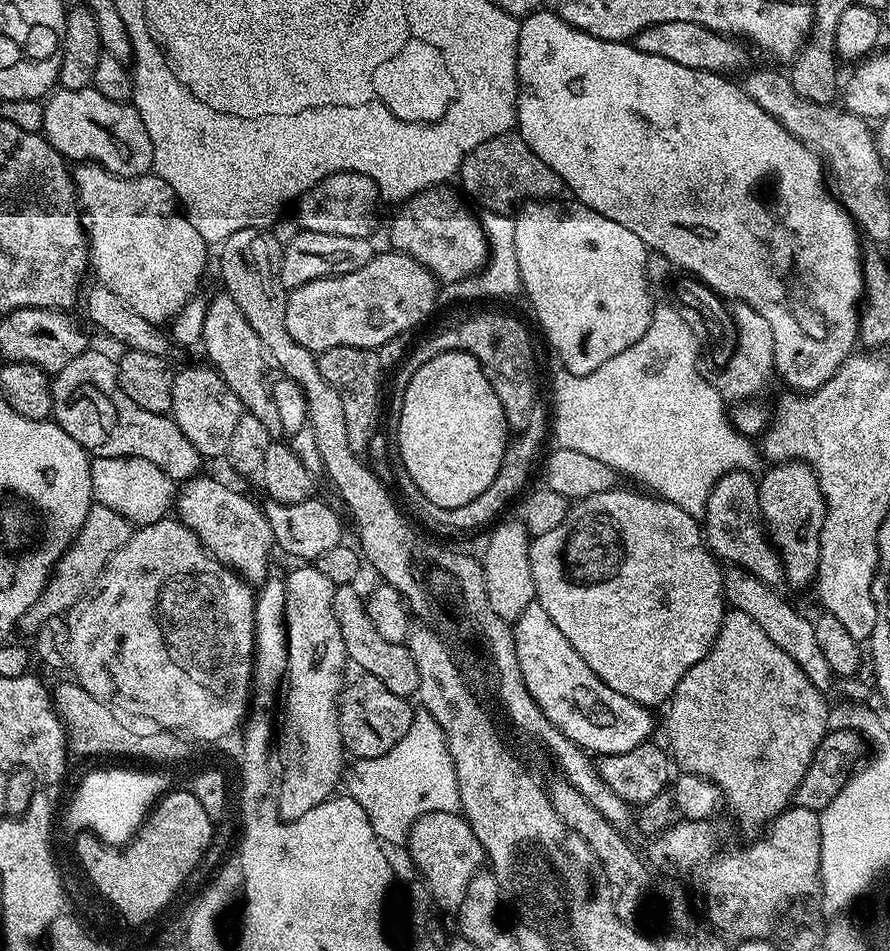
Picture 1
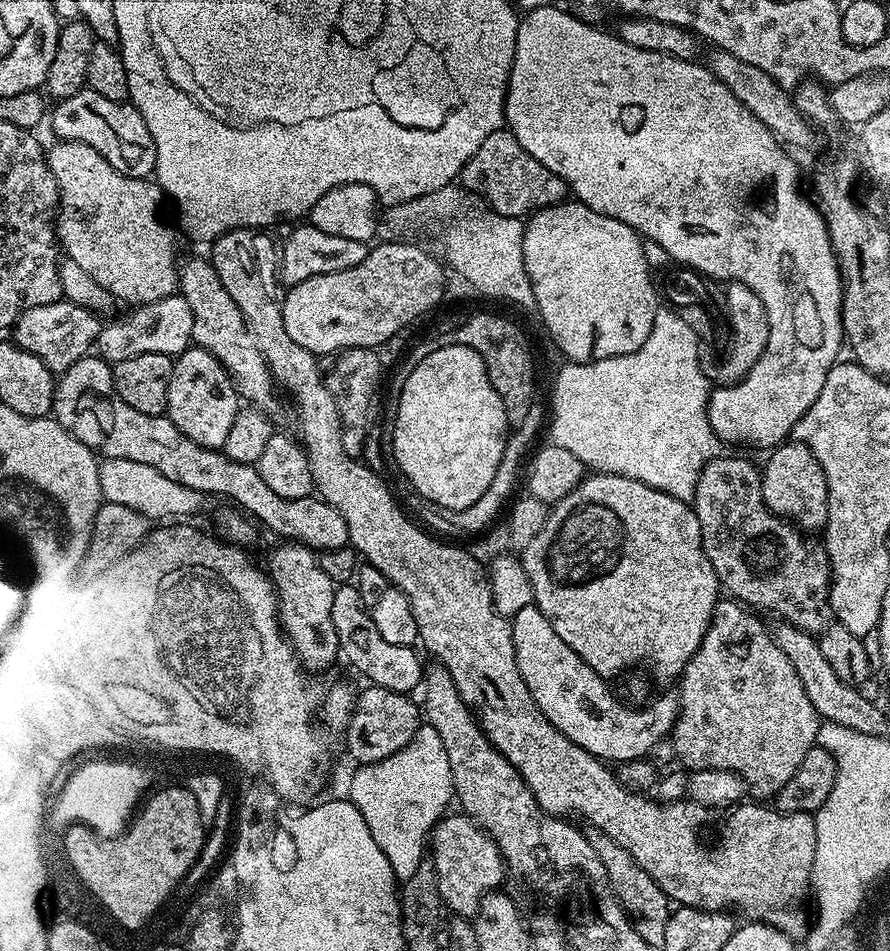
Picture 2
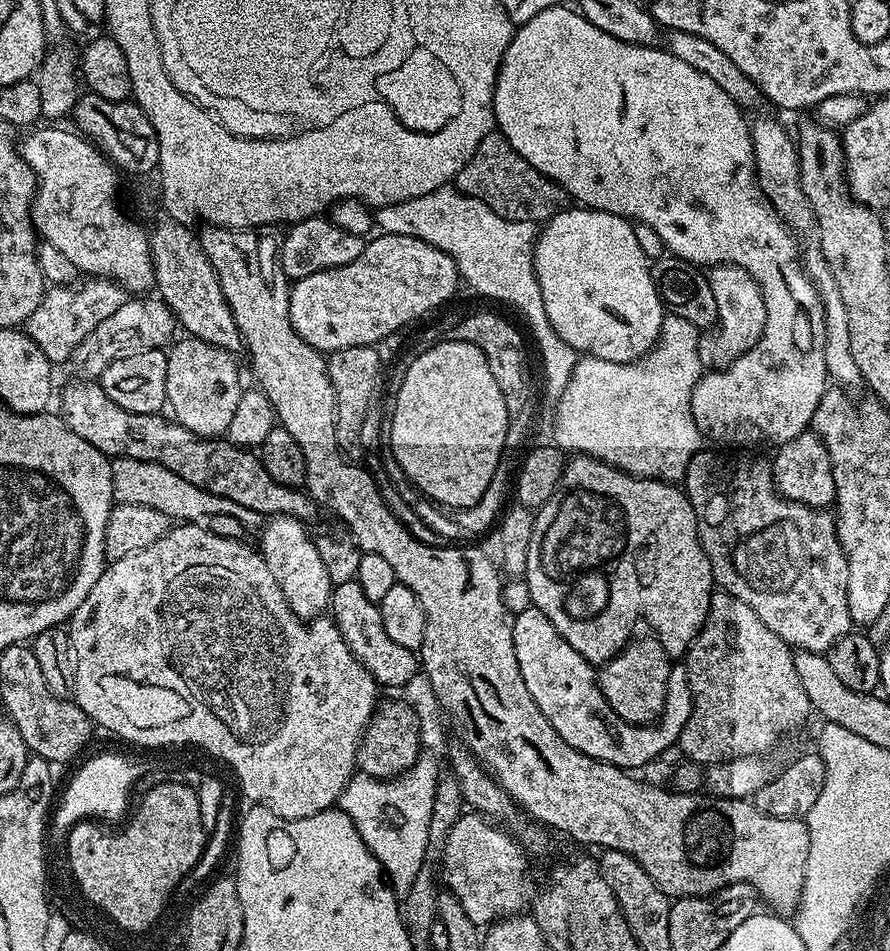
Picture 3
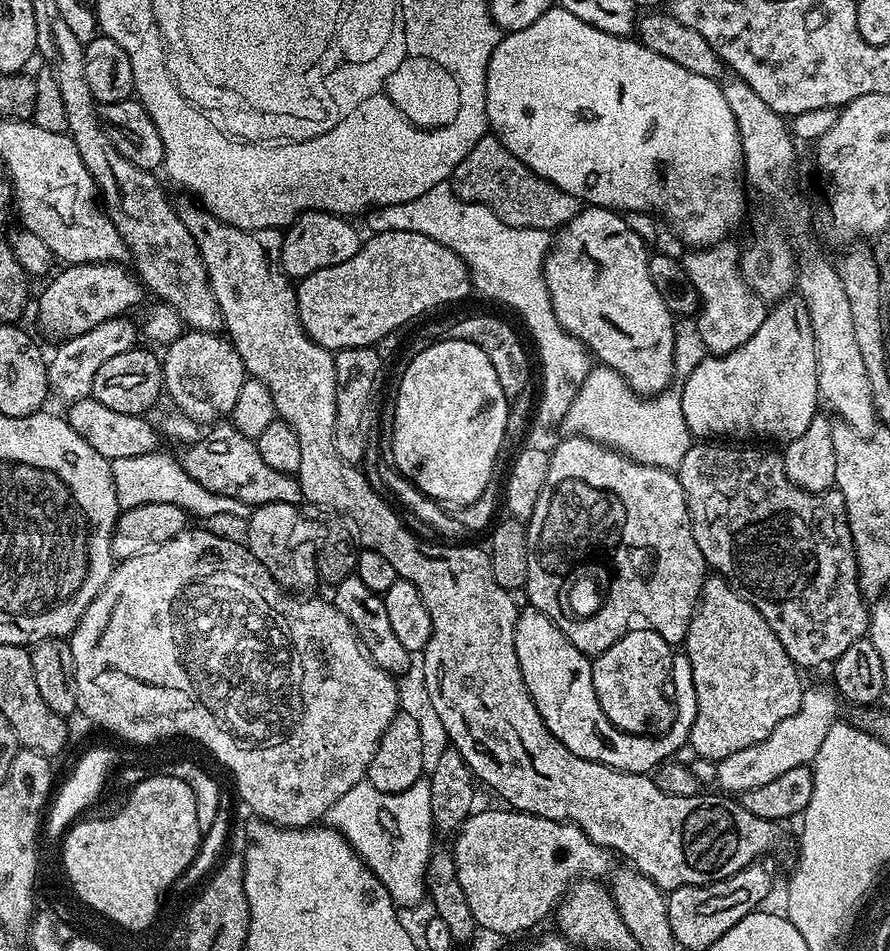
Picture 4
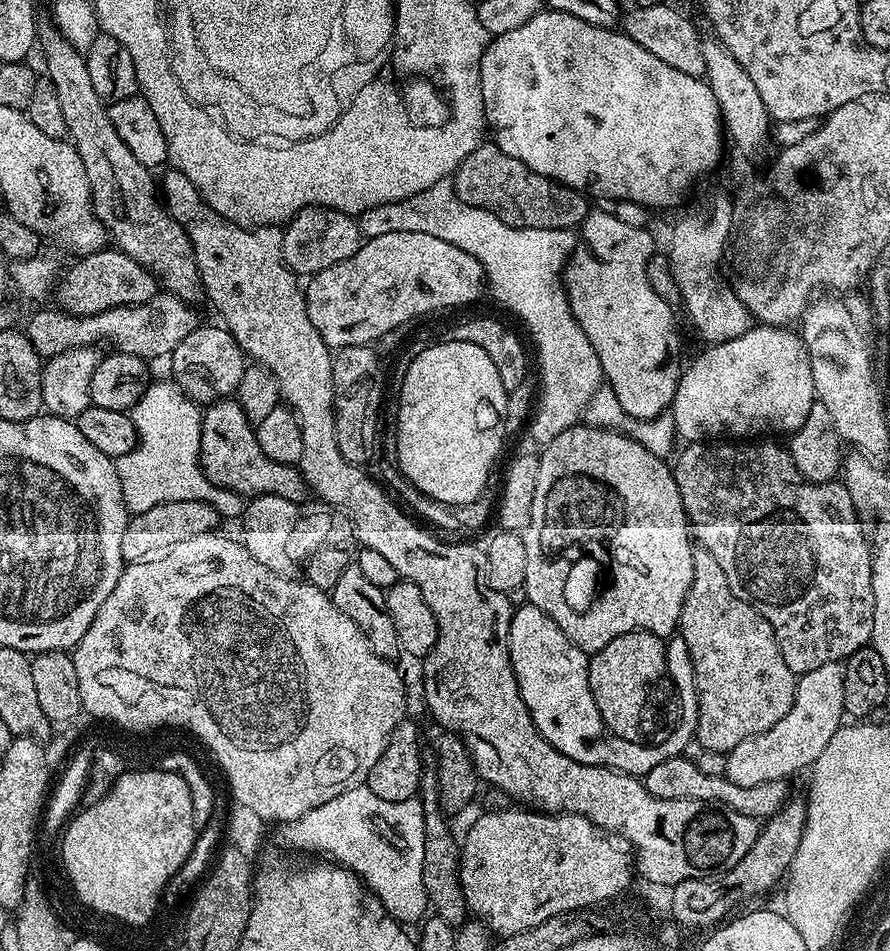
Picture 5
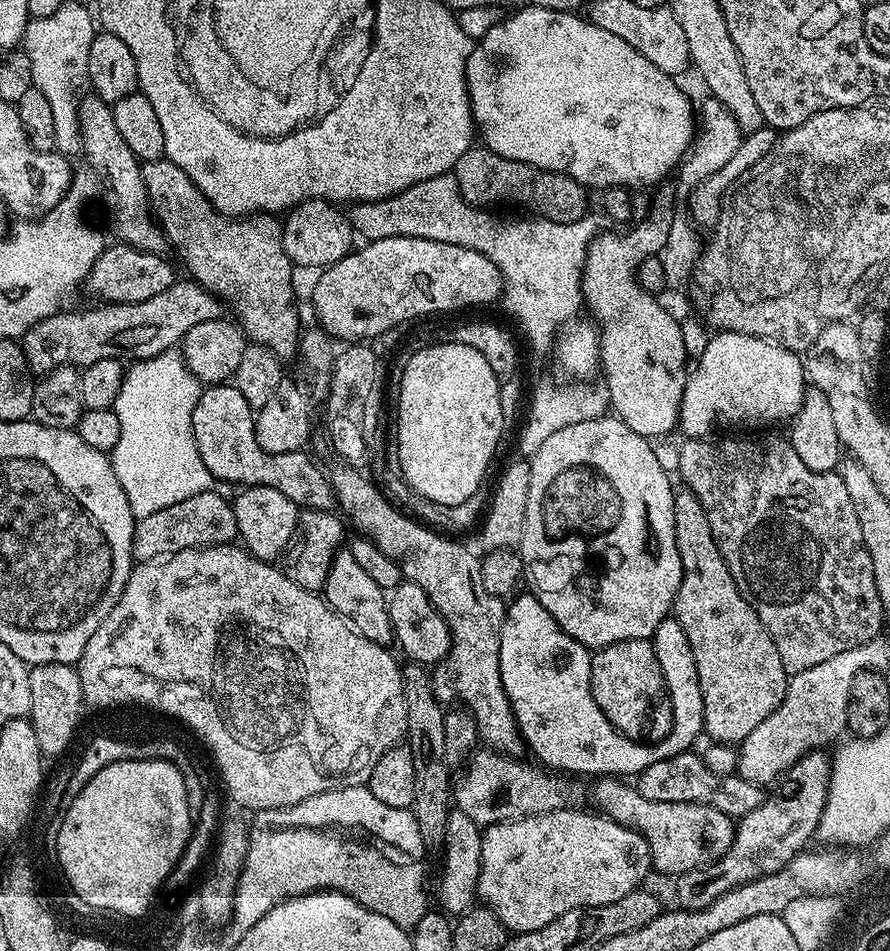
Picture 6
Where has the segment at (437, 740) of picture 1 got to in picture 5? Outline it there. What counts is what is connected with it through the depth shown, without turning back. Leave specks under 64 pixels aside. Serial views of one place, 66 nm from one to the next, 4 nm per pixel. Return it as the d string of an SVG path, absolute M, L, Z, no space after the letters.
M353 786L302 818L279 825L278 832L286 847L325 852L329 861L350 868L394 919L408 926L425 919L430 905L422 886L424 805L419 799L386 802L366 786Z

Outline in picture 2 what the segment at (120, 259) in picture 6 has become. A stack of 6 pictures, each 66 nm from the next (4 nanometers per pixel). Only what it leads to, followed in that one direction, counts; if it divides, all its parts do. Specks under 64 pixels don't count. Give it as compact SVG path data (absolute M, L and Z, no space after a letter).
M61 298L46 306L34 306L23 312L12 325L10 335L19 348L30 350L30 354L42 358L53 374L62 374L74 366L74 362L93 351L101 327L102 320L97 313Z

